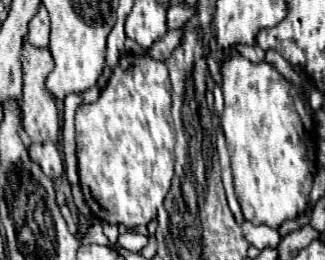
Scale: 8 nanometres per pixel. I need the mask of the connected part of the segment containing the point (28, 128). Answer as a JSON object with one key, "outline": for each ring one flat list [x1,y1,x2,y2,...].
{"outline":[[33,44,23,46,23,98,21,98,23,128,33,142,57,142,59,132,61,132,59,110,55,104,55,98,45,86,45,80,47,80,49,72,53,70,53,66,55,66,55,62,53,62,49,48,37,48]]}

